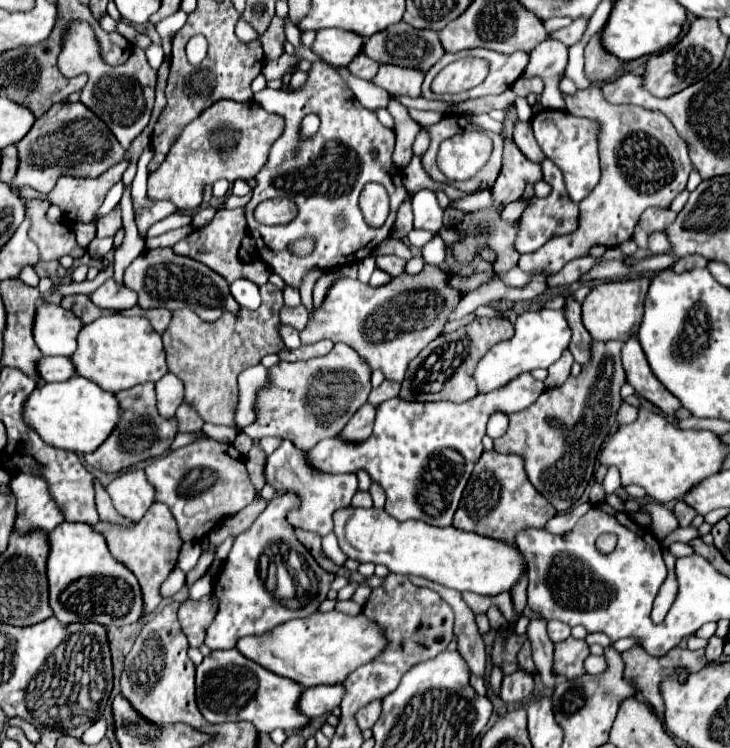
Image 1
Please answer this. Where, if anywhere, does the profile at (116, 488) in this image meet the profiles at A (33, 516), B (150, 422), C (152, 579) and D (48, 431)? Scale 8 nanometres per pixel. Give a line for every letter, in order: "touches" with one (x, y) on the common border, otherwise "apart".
A: apart
B: touches (127, 468)
C: touches (145, 513)
D: apart

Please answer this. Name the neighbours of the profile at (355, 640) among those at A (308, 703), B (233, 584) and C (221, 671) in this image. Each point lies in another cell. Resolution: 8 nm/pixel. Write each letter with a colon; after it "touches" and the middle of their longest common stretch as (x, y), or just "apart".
A: touches (322, 684)
B: touches (275, 627)
C: touches (267, 669)

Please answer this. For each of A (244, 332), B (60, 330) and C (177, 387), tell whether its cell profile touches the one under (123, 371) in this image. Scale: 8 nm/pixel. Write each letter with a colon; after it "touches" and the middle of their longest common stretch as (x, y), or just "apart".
A: touches (164, 352)
B: touches (76, 340)
C: touches (161, 377)

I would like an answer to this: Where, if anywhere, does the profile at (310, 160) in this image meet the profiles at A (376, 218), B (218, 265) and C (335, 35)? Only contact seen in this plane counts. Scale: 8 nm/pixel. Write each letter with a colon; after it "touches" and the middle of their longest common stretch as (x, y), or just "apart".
A: touches (361, 209)
B: touches (246, 220)
C: touches (327, 63)

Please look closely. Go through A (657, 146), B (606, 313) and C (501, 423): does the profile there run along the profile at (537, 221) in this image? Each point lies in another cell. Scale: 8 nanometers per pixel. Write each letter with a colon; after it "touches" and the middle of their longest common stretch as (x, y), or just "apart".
A: touches (557, 235)
B: apart
C: apart

